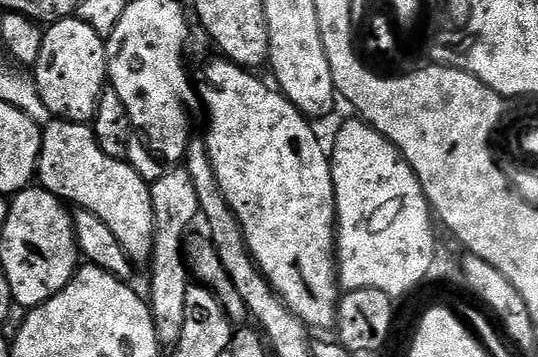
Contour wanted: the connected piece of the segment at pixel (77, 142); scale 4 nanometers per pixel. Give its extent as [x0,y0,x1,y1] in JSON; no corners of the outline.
[39,120,156,263]

